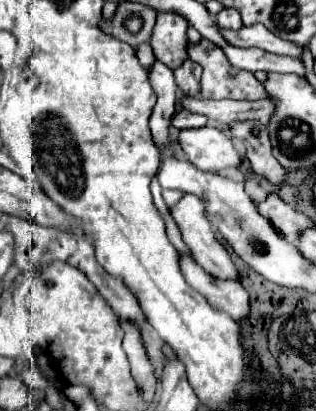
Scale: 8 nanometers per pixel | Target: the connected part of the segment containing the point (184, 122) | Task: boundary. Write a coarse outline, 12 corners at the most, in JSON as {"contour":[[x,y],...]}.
{"contour":[[177,111],[173,117],[173,127],[199,129],[207,125],[205,117],[195,113]]}

